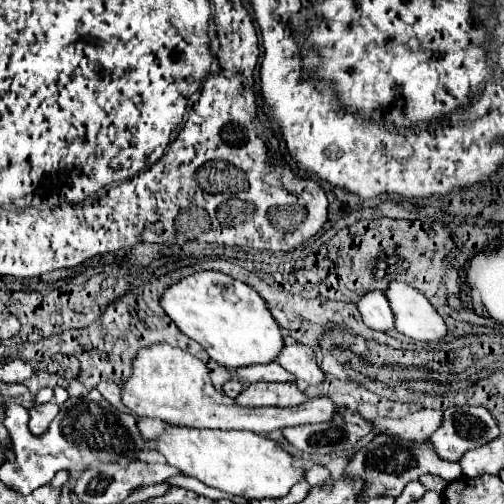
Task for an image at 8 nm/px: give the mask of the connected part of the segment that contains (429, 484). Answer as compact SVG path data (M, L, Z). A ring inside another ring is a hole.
M426 474L420 477L420 482L427 488L427 490L433 490L441 493L447 487L448 483L439 476L432 474Z

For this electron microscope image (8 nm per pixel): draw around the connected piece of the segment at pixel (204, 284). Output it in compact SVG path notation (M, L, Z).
M195 272L165 288L161 308L177 328L199 342L221 366L233 370L257 362L273 362L283 346L279 324L269 314L265 300L241 280L221 272Z

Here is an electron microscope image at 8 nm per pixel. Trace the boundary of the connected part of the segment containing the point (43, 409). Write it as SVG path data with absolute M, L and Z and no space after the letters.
M47 402L47 404L39 404L39 406L31 406L29 408L29 430L33 434L43 434L49 428L49 422L57 416L59 406L55 402Z

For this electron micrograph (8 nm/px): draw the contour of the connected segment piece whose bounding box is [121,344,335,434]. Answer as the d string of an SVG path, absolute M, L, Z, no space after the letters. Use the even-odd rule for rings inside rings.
M151 344L141 348L133 358L133 372L121 384L121 402L137 416L159 418L165 422L193 426L193 428L213 428L213 430L251 430L257 434L267 434L287 426L317 424L327 422L335 414L335 404L329 398L311 398L299 406L291 408L245 408L235 404L229 396L217 392L209 380L207 366L191 356L189 352L169 346Z

